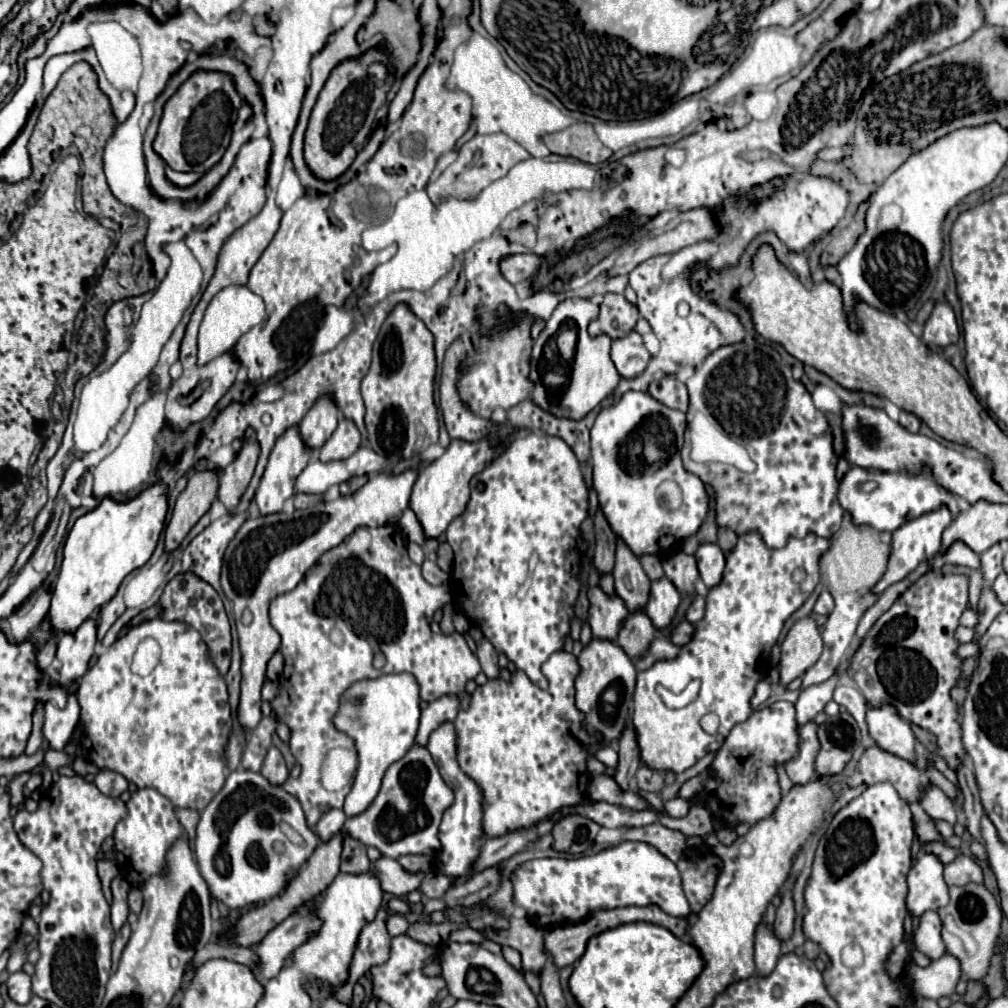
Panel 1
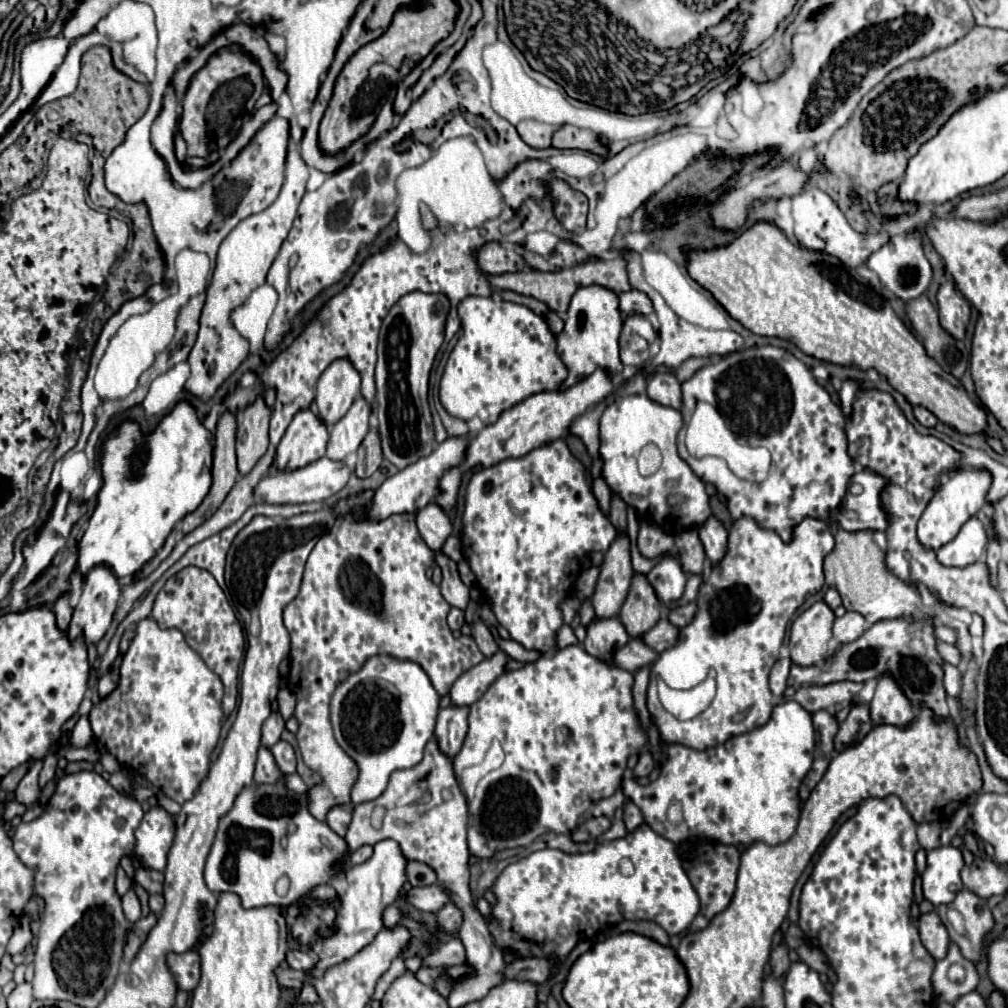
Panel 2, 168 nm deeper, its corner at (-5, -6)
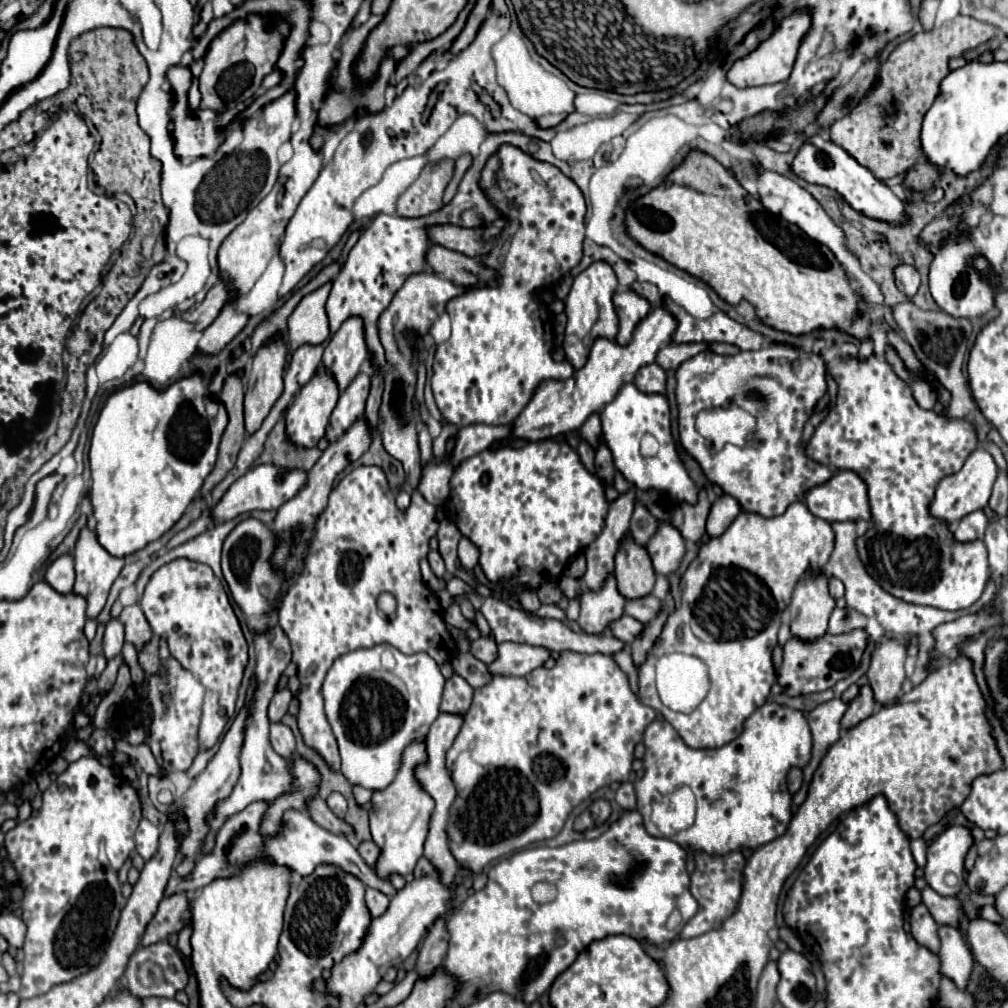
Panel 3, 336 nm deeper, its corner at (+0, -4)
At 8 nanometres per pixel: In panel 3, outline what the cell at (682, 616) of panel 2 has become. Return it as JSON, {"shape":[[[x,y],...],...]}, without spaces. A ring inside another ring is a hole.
{"shape":[[[652,593],[638,597],[638,599],[626,599],[624,611],[626,611],[626,615],[630,615],[642,623],[648,623],[660,611],[660,599],[656,599]]]}

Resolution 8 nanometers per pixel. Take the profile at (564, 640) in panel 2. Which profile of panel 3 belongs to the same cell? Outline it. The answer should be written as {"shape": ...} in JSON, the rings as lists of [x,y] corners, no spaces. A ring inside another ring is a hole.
{"shape":[[[486,597],[482,607],[480,607],[482,615],[486,617],[490,629],[492,629],[492,635],[496,639],[496,643],[502,643],[502,641],[516,641],[516,643],[528,643],[528,645],[544,645],[548,649],[552,649],[554,653],[560,653],[560,651],[576,651],[576,653],[606,653],[606,655],[612,655],[616,651],[622,651],[624,649],[624,643],[622,641],[616,641],[616,637],[612,637],[610,633],[604,633],[602,637],[596,637],[596,635],[578,635],[574,631],[570,631],[562,621],[558,619],[544,619],[544,617],[536,617],[536,613],[526,613],[522,609],[516,609],[500,599],[494,599],[494,597]]]}

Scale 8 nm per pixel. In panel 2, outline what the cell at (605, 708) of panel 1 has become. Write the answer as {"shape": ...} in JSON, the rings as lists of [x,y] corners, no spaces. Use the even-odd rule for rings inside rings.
{"shape":[[[617,617],[615,619],[595,619],[587,627],[587,639],[583,643],[583,649],[589,655],[597,657],[599,661],[615,665],[613,653],[615,649],[625,647],[627,641],[629,641],[629,635]]]}

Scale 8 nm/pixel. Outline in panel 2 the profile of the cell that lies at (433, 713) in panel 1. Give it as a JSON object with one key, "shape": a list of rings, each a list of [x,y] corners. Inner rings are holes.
{"shape":[[[497,651],[493,659],[483,659],[477,667],[465,671],[465,675],[461,675],[451,687],[451,705],[471,707],[487,691],[487,687],[503,673],[505,663],[507,655],[503,651]]]}

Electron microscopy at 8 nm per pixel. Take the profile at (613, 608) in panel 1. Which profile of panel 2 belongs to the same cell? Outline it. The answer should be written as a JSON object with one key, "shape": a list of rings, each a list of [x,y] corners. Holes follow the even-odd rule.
{"shape":[[[619,535],[605,553],[597,589],[591,599],[593,607],[595,607],[595,615],[599,619],[611,619],[611,617],[619,615],[619,611],[627,599],[633,575],[635,573],[631,569],[629,537]]]}

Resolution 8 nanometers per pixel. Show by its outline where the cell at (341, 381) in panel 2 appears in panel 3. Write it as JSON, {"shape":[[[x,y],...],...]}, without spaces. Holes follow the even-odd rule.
{"shape":[[[348,317],[340,329],[330,337],[322,365],[330,369],[340,385],[340,391],[348,387],[348,383],[360,373],[360,365],[368,355],[366,339],[364,339],[364,321],[362,317]]]}

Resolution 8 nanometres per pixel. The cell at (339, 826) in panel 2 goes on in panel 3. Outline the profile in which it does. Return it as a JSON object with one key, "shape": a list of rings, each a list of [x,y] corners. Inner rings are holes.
{"shape":[[[330,793],[328,799],[326,799],[326,803],[332,809],[332,813],[336,813],[338,817],[346,815],[346,799],[340,793]]]}

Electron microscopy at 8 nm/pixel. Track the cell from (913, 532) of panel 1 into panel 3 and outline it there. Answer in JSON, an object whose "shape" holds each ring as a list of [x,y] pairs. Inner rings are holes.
{"shape":[[[976,449],[968,455],[964,467],[954,473],[954,475],[948,475],[940,481],[938,489],[936,489],[936,497],[932,501],[932,515],[946,521],[946,523],[952,523],[952,521],[960,521],[964,515],[976,511],[976,509],[984,509],[988,499],[990,499],[990,493],[992,493],[992,485],[996,481],[996,475],[998,475],[998,467],[992,459],[992,455],[984,449]]]}

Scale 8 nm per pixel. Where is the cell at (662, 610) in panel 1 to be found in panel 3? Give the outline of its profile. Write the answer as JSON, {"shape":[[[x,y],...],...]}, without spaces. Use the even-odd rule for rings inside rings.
{"shape":[[[662,521],[658,523],[656,533],[650,537],[646,549],[652,557],[656,573],[668,577],[680,567],[684,557],[684,537],[670,521]]]}

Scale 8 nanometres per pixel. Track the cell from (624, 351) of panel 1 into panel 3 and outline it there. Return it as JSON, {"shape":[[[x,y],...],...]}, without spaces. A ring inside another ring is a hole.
{"shape":[[[632,289],[616,291],[612,301],[614,301],[616,313],[618,313],[618,319],[620,319],[616,343],[626,345],[632,339],[632,329],[638,325],[640,319],[644,319],[648,315],[650,303]]]}

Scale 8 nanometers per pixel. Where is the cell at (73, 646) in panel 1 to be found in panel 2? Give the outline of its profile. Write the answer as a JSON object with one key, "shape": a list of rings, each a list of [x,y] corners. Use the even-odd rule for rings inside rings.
{"shape":[[[95,567],[89,571],[83,583],[83,593],[79,605],[73,611],[73,619],[69,625],[69,641],[83,637],[87,645],[99,643],[117,609],[119,599],[119,581],[109,575],[107,567]]]}

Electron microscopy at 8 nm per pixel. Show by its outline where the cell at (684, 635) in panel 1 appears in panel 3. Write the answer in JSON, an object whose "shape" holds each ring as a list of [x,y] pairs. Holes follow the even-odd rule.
{"shape":[[[622,615],[620,619],[616,619],[608,625],[610,635],[614,635],[616,639],[620,639],[624,643],[632,643],[636,633],[640,633],[640,629],[642,629],[642,623],[636,621],[634,617],[628,617],[628,615]]]}

